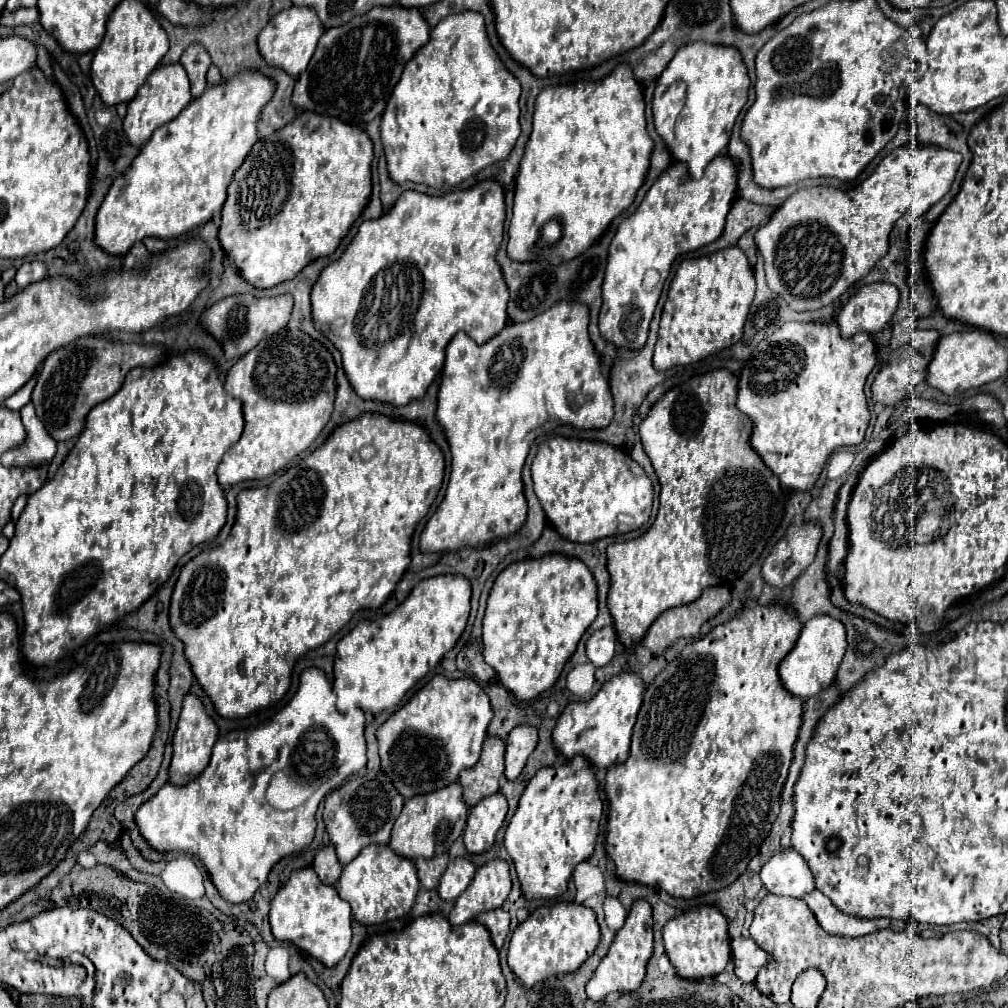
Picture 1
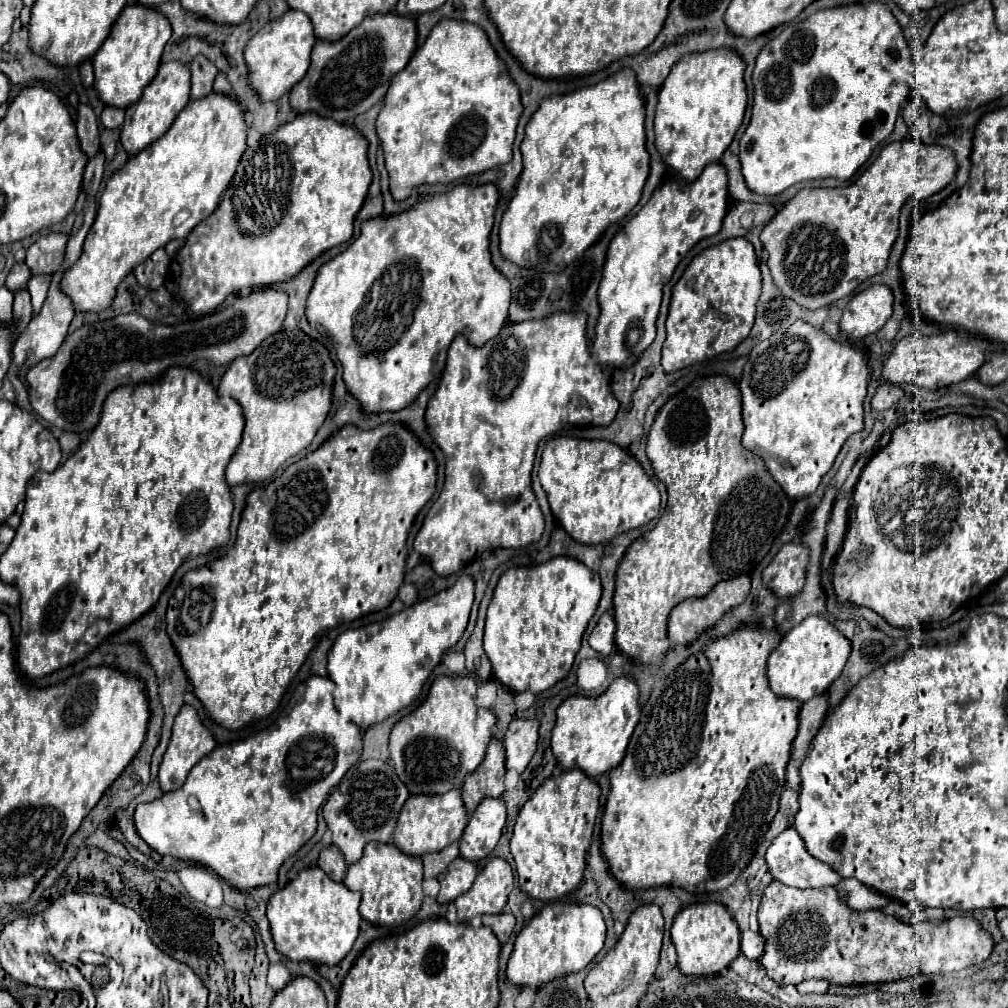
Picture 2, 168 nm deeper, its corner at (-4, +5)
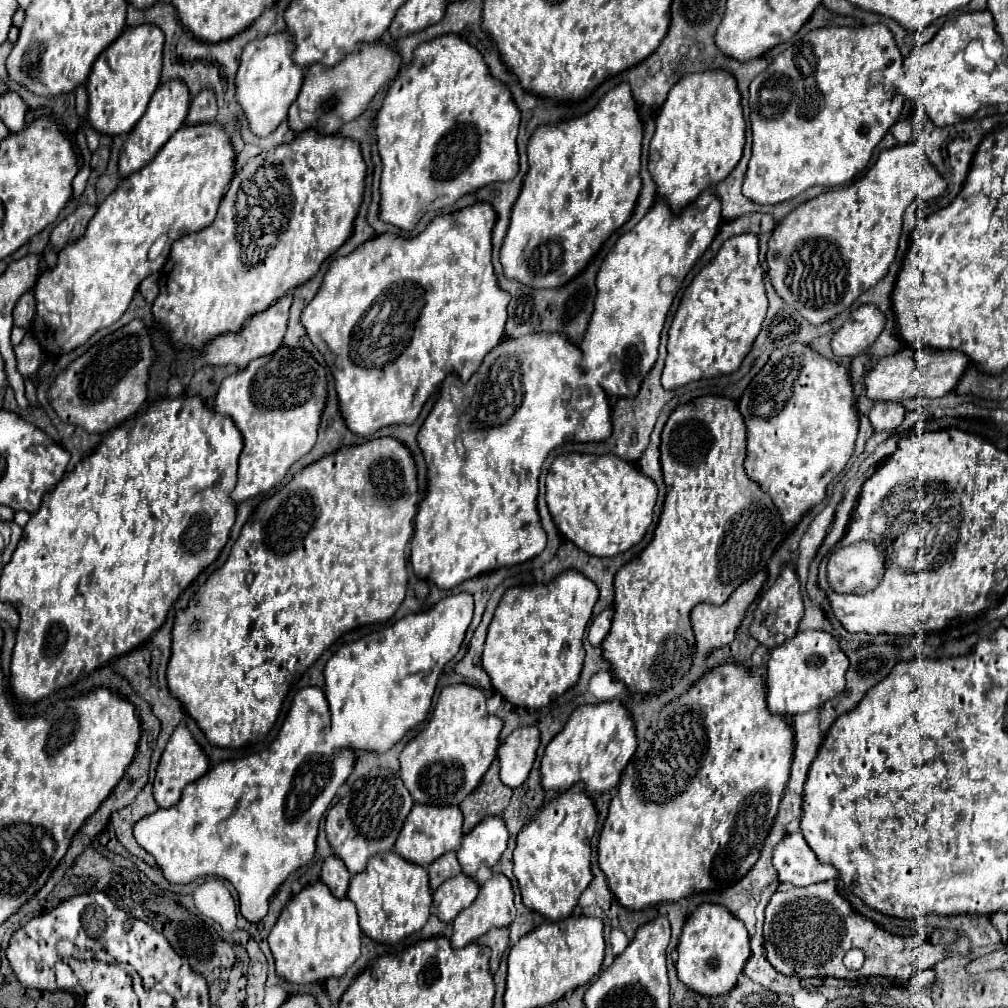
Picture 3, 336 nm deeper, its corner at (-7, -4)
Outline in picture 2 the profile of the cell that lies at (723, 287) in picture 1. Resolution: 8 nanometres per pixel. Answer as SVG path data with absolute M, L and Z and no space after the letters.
M747 238L725 240L693 258L681 280L673 286L667 316L667 340L663 344L661 358L663 370L677 372L695 362L733 350L753 328L755 304L759 296L759 264L753 244Z

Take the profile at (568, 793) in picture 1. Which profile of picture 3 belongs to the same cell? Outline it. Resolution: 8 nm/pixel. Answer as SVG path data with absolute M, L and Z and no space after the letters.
M572 785L572 791L564 791L558 797L544 803L536 815L520 829L516 837L514 849L514 875L520 885L522 903L530 911L542 913L546 919L556 921L560 917L568 917L576 907L580 893L590 885L592 871L590 871L590 839L596 831L598 823L598 809L592 797L586 795L584 785Z

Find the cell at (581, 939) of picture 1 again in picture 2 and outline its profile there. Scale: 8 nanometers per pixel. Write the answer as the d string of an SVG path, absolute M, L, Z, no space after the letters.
M563 902L547 904L517 934L505 976L513 986L539 988L555 978L585 968L603 948L603 942L605 942L605 922L599 908L591 904L563 904Z

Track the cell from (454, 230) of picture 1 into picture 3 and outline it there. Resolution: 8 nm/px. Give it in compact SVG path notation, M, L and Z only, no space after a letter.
M480 201L480 203L474 203L474 205L464 207L460 211L446 213L446 215L438 215L414 239L396 239L396 235L392 235L392 233L376 235L374 239L362 243L350 255L338 257L336 261L330 263L328 273L324 275L324 281L322 281L320 291L316 293L316 297L302 311L302 325L306 327L308 337L312 339L312 343L318 349L320 349L318 335L322 337L322 341L328 347L326 363L328 363L332 375L334 375L336 393L338 393L338 399L340 399L340 409L342 409L342 415L346 419L346 425L348 425L348 429L352 433L362 435L362 437L368 437L368 435L376 433L378 429L382 429L386 425L414 423L416 417L420 415L422 405L432 395L432 391L442 385L442 381L446 379L446 375L458 373L460 379L466 383L470 379L470 375L480 367L484 355L502 341L502 337L504 337L504 325L506 325L506 307L508 307L510 295L498 287L498 281L496 281L496 275L494 275L494 269L492 269L492 263L490 263L490 253L492 253L490 235L492 235L494 223L496 223L496 211L492 209L490 203Z

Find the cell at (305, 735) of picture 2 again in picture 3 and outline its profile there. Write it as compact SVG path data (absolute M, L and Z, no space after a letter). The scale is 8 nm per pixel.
M304 687L296 693L292 707L282 723L274 743L252 755L222 761L204 777L184 787L178 805L158 809L134 825L134 837L140 847L154 855L170 883L190 883L204 875L228 879L238 891L240 913L248 921L260 921L268 911L268 899L278 891L284 879L298 867L310 863L316 849L318 823L332 803L336 791L354 769L356 753L350 747L332 747L326 741L330 725L328 703L320 687Z

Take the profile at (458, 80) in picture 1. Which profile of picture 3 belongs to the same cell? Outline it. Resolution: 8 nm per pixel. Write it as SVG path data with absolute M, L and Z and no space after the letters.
M442 35L442 37L436 37L436 39L430 39L428 43L422 43L416 51L414 51L414 57L408 65L404 65L400 69L400 75L398 79L392 83L380 111L378 111L378 117L376 117L376 137L378 137L378 153L382 157L382 181L380 181L380 193L382 193L382 201L380 201L380 217L382 221L390 223L390 225L396 225L400 229L414 229L416 223L420 221L420 217L426 213L426 211L436 211L436 209L442 209L442 207L448 207L448 205L454 205L462 195L466 193L472 193L488 183L494 183L494 181L510 181L516 177L518 173L518 151L516 151L516 135L518 135L518 125L520 125L520 109L518 105L514 103L508 87L494 79L490 75L490 69L482 57L482 53L472 47L468 41L464 41L460 35Z

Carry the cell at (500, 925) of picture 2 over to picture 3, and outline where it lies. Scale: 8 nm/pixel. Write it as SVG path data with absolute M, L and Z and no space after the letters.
M504 927L504 929L494 929L494 931L486 933L486 935L482 935L482 937L478 939L478 943L488 945L488 947L492 949L490 971L494 973L494 971L498 969L498 965L500 965L500 959L502 959L502 955L504 955L504 951L508 949L508 929L506 929L506 927Z

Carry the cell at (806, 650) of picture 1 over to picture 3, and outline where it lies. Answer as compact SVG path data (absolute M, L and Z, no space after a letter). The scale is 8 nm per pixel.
M798 631L782 645L770 651L768 659L768 709L776 715L800 715L810 709L822 707L824 701L842 693L844 675L850 667L848 657L842 653L838 639L826 631Z

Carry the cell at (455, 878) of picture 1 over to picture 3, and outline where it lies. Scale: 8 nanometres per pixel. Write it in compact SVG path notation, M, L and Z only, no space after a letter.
M460 873L448 881L444 881L436 891L434 891L434 911L440 921L452 921L464 907L468 907L480 891L480 885Z

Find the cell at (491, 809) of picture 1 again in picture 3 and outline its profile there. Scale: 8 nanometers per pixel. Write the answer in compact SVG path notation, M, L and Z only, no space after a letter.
M484 817L468 835L458 849L458 861L466 875L474 877L476 871L486 865L494 867L506 851L508 831L502 817Z

